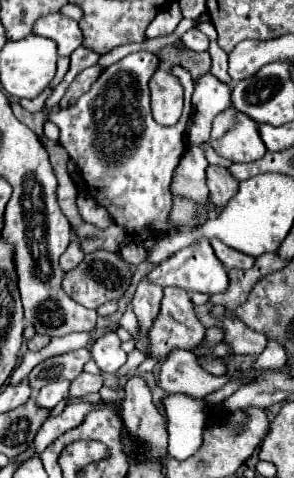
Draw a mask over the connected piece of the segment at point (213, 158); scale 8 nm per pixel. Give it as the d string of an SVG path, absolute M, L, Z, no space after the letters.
M206 145L204 151L209 165L228 168L233 164L233 162L231 162L230 160L224 159L223 157L219 156L210 145Z

